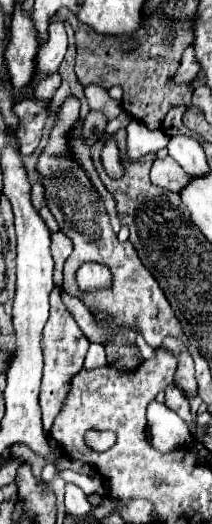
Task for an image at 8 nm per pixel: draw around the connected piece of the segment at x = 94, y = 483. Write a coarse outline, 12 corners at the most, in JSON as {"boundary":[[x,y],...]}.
{"boundary":[[73,470],[59,472],[65,482],[79,486],[87,496],[108,496],[109,483],[100,474]]}

